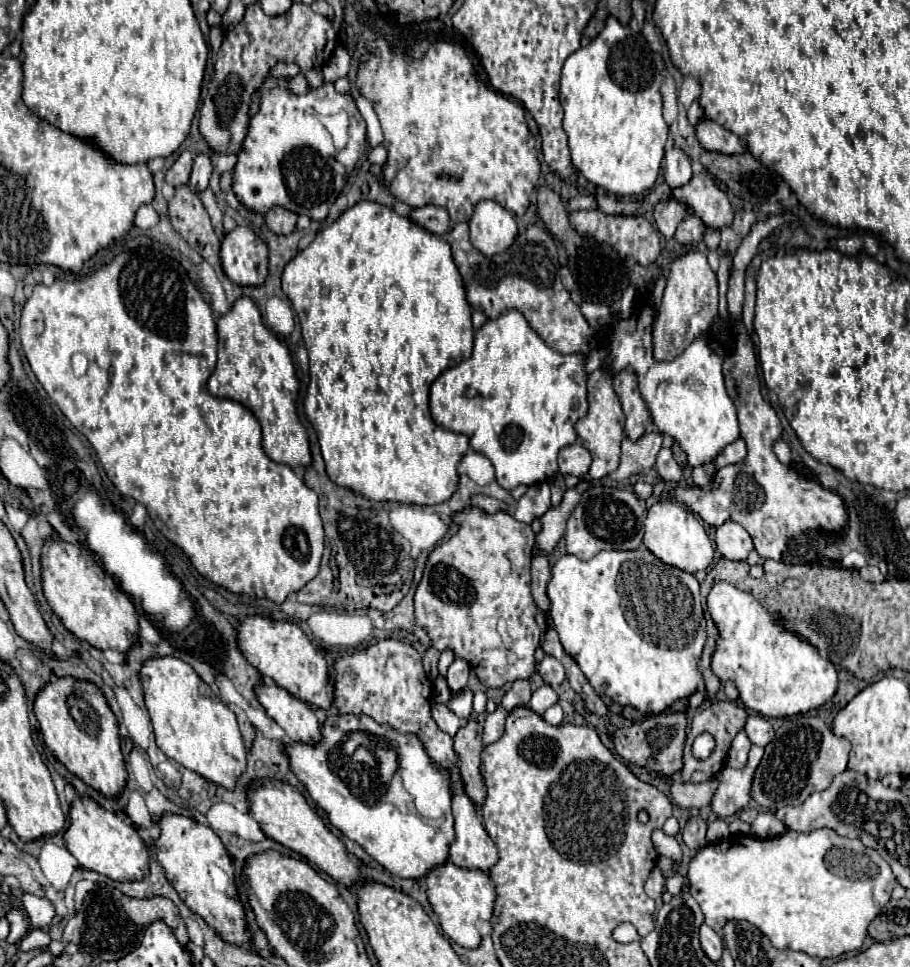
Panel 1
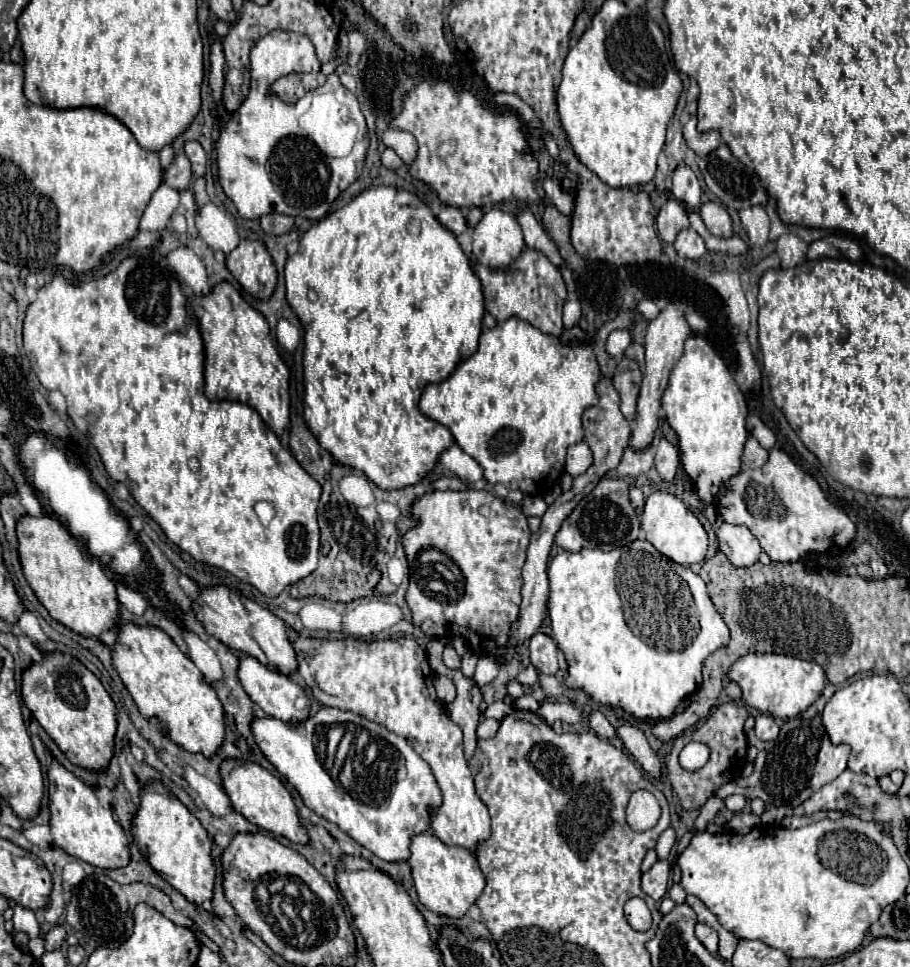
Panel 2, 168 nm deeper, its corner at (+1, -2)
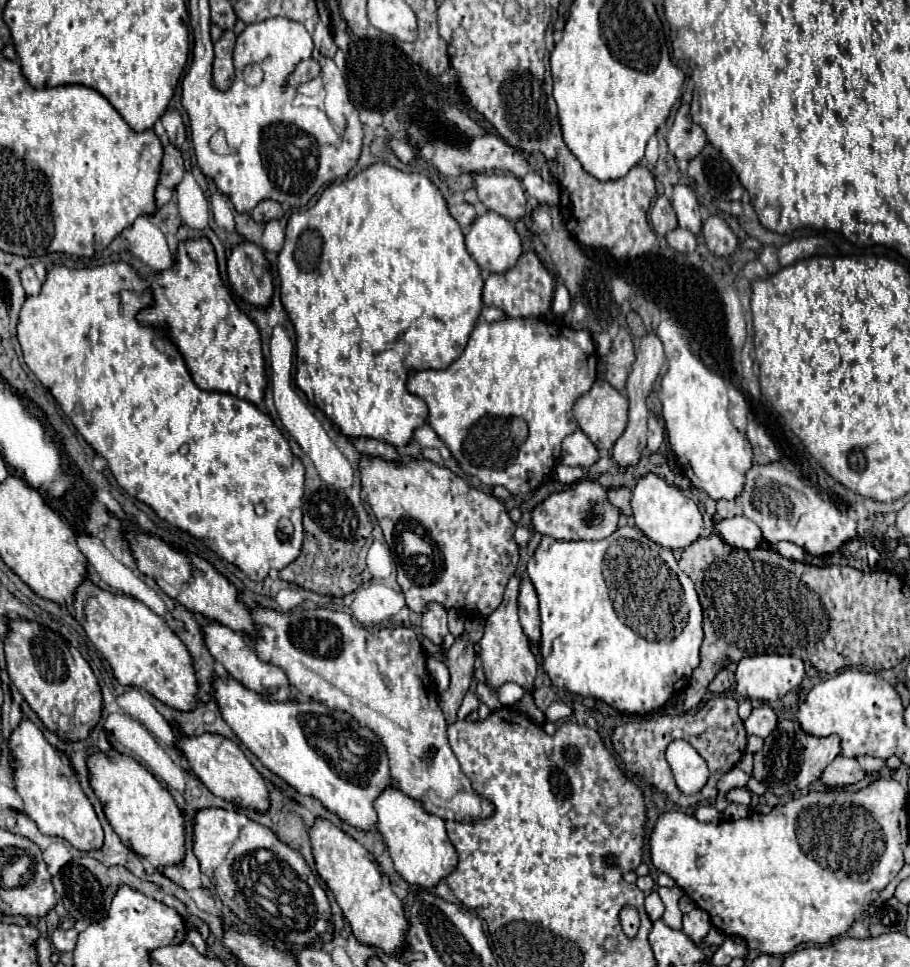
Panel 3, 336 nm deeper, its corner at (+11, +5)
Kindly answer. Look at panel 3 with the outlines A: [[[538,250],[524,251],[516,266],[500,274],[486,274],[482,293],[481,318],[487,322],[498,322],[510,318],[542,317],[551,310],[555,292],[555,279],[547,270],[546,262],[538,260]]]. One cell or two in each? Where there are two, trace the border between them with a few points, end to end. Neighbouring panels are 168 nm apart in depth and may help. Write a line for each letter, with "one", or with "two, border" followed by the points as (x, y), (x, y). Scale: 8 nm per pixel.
A: two, border (483, 306), (499, 307), (507, 316)

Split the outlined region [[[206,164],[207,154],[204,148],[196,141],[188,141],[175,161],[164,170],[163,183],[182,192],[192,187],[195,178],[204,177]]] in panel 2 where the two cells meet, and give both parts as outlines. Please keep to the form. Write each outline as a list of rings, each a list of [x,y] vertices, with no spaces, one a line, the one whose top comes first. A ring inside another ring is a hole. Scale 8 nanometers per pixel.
[[[188,141],[184,144],[183,152],[185,152],[186,158],[190,160],[193,178],[204,177],[207,166],[207,154],[204,152],[204,148],[201,147],[200,143]]]
[[[180,151],[175,161],[164,170],[163,183],[182,192],[192,187],[192,181],[194,178],[190,160],[186,158],[185,152]]]

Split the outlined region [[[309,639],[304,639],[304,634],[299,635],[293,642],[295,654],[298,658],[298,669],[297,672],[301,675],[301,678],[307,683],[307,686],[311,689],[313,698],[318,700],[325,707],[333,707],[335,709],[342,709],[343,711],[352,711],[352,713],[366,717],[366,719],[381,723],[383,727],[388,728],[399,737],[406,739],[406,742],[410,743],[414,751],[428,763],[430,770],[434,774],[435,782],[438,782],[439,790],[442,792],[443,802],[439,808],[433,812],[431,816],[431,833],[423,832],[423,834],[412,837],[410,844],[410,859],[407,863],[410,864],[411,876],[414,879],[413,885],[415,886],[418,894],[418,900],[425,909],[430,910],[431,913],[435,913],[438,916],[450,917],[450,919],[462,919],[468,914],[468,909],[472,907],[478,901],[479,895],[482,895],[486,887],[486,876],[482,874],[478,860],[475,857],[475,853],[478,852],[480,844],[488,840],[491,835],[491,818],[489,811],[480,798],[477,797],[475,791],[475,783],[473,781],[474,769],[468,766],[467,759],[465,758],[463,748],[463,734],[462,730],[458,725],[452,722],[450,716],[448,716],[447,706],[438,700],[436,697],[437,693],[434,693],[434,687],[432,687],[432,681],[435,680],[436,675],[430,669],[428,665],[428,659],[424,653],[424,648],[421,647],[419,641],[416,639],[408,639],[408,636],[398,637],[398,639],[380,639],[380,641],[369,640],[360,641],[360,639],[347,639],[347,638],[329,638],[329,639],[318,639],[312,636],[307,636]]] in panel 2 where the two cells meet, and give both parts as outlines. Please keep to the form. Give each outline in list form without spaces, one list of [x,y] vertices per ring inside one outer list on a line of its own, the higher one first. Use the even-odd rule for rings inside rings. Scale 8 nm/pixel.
[[[304,634],[293,642],[298,658],[297,672],[311,689],[313,698],[325,707],[352,711],[381,723],[406,739],[428,763],[442,792],[443,802],[431,816],[431,833],[450,847],[463,847],[475,854],[491,835],[489,811],[475,791],[474,769],[468,766],[463,734],[448,716],[447,706],[438,700],[432,681],[436,675],[416,639],[408,636],[380,641],[347,638],[318,639]]]
[[[429,832],[412,837],[410,852],[407,863],[412,869],[411,876],[418,900],[425,909],[450,919],[465,917],[486,887],[486,876],[482,874],[475,854],[463,847],[450,847]]]

